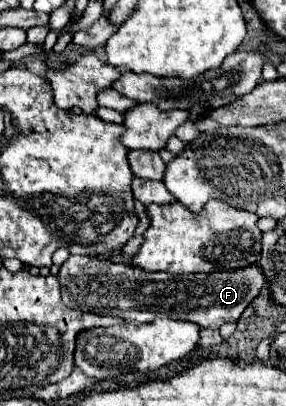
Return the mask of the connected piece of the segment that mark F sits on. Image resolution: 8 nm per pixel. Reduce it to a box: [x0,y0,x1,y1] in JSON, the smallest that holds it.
[58,256,266,328]

